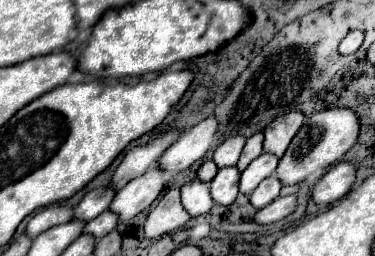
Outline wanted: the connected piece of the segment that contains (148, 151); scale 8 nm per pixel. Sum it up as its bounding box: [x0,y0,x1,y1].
[112,132,180,192]

